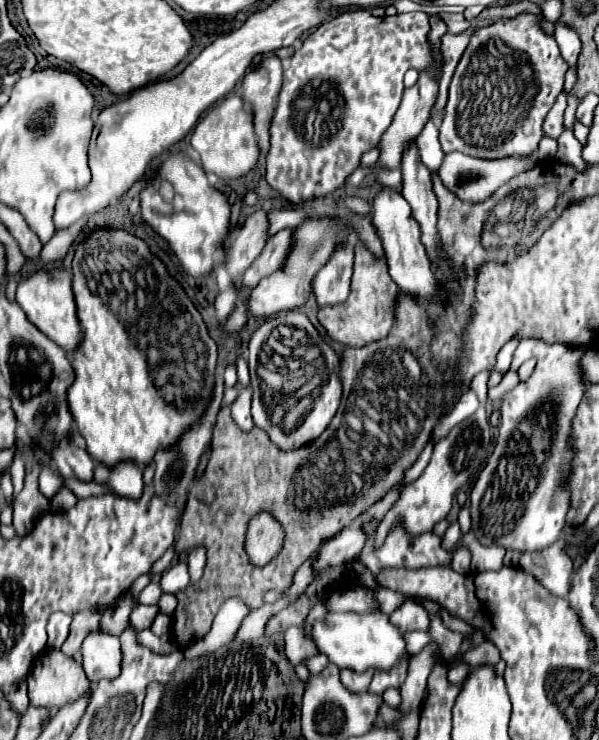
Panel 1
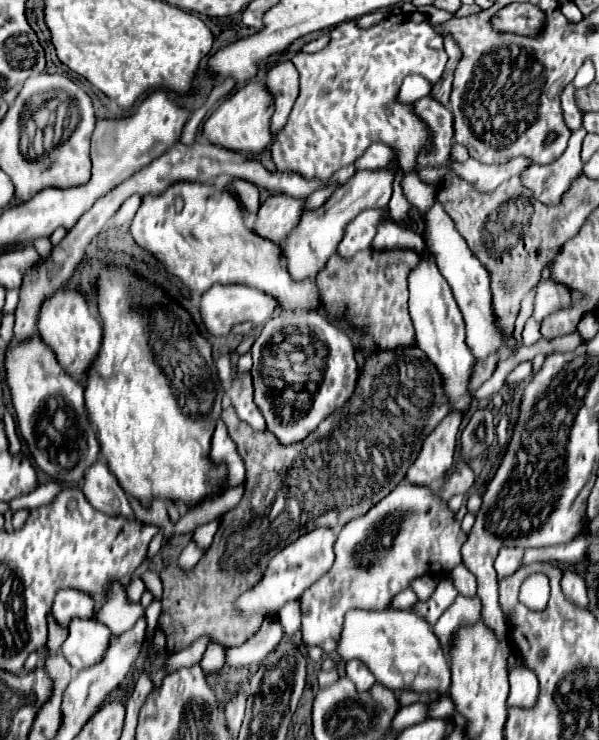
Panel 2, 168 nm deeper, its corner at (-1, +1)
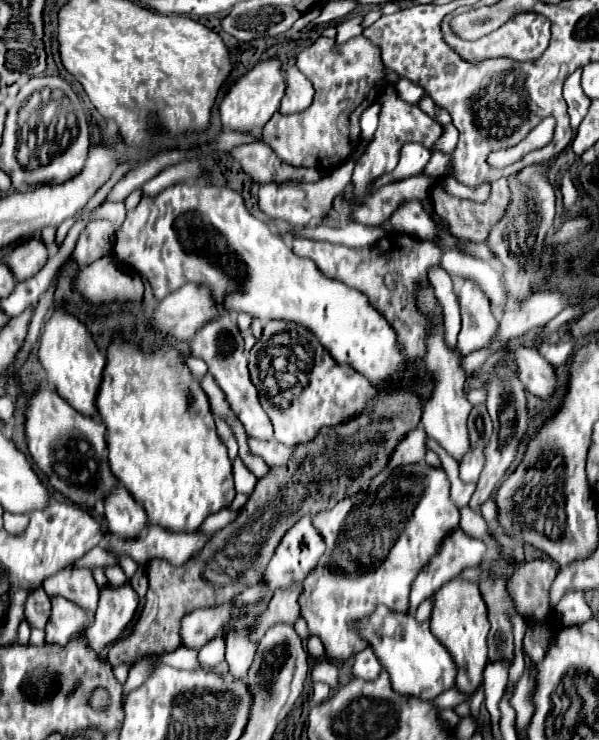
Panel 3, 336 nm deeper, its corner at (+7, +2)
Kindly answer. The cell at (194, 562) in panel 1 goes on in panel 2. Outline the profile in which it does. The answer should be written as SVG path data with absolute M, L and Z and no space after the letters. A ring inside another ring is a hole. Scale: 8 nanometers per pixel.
M216 518L216 520L212 520L212 522L208 522L208 524L200 526L200 528L196 528L196 532L194 532L194 542L196 542L200 548L206 550L206 548L210 546L216 530L218 530L218 524L220 524L220 518Z

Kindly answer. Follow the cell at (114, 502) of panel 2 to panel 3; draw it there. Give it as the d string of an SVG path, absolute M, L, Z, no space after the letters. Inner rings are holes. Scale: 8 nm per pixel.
M116 483L104 499L104 519L110 533L122 539L132 539L146 529L146 511L130 497L130 493Z

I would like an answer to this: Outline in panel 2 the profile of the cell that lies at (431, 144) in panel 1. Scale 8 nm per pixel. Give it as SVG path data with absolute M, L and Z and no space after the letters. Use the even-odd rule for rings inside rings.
M422 12L388 16L368 30L358 28L356 22L344 22L342 26L334 26L330 36L330 44L320 52L298 52L292 58L300 72L300 96L286 126L274 136L270 146L276 168L280 172L298 172L306 178L330 178L336 170L354 164L370 144L384 142L396 150L403 173L415 173L418 142L422 142L422 134L426 134L426 130L418 126L414 114L410 114L410 106L396 102L396 94L408 74L420 74L432 85L440 80L448 60L442 36L434 34L434 28Z

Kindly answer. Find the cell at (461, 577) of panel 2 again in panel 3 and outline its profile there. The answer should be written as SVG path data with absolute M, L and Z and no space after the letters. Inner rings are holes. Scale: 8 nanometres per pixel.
M454 579L448 581L436 595L434 595L434 609L430 619L430 629L446 649L450 649L450 655L454 657L454 663L458 665L458 677L456 677L456 689L464 695L474 695L476 689L482 685L482 673L488 663L488 647L486 637L490 631L488 623L488 609L482 601L482 593L474 583Z

